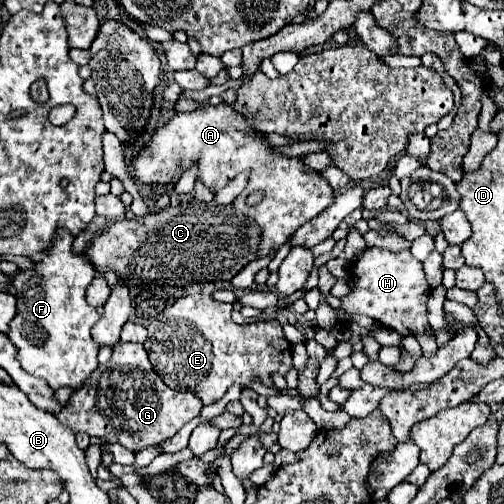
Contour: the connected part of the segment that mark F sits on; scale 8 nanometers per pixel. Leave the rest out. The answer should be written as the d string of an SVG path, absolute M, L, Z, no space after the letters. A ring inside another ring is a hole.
M63 229L59 231L59 237L55 243L47 249L47 257L37 263L33 269L21 271L13 277L13 287L15 287L15 297L17 297L17 315L11 321L11 329L7 331L7 337L13 341L13 345L19 349L19 363L21 367L39 379L45 379L47 385L57 391L59 387L71 387L73 391L79 391L87 377L99 367L97 363L97 351L99 347L91 339L91 329L99 321L99 313L87 305L85 301L85 289L95 277L95 269L91 263L85 261L83 255L75 255L71 251L73 237Z

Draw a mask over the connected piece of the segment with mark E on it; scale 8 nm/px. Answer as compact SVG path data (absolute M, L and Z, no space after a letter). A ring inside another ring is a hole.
M195 293L179 297L167 311L147 325L145 349L157 375L175 391L195 393L203 405L217 403L231 385L261 383L273 387L273 373L287 375L293 369L291 343L281 325L273 321L237 325L231 319L233 303L215 301Z

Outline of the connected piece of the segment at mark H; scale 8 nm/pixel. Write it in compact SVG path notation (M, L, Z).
M365 249L365 253L353 263L351 267L351 291L341 299L339 317L349 323L357 317L365 315L373 321L385 325L387 329L397 331L401 337L407 335L421 335L421 333L435 333L429 325L427 301L431 287L425 279L423 263L411 255L411 249L403 249L399 253L391 253L387 249Z

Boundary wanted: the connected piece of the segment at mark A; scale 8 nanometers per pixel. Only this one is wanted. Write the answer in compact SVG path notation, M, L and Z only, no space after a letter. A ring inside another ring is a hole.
M197 101L193 111L177 111L165 127L157 129L151 135L151 141L131 157L131 165L133 177L153 185L177 183L187 169L197 167L197 181L213 193L221 191L241 171L249 171L249 185L233 201L233 209L251 217L259 225L261 239L257 259L263 259L285 245L301 225L323 213L323 209L331 205L335 191L331 191L331 185L323 181L319 173L307 169L301 157L277 153L267 141L267 135L253 129L251 121L255 121L255 117L243 117L233 105L209 105ZM257 189L265 191L263 201L255 207L245 205L245 197Z

